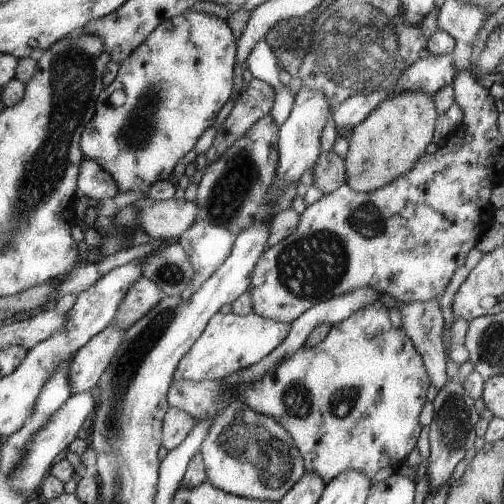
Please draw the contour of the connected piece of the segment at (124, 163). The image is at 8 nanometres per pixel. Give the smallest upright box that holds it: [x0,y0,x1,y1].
[80,9,236,196]

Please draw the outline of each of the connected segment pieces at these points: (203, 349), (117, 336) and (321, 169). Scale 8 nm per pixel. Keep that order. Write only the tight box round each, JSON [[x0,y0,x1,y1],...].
[[173,312,291,381],[70,325,125,396],[313,151,348,194]]

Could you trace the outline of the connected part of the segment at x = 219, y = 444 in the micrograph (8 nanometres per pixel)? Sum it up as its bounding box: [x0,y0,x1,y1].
[199,399,305,503]

